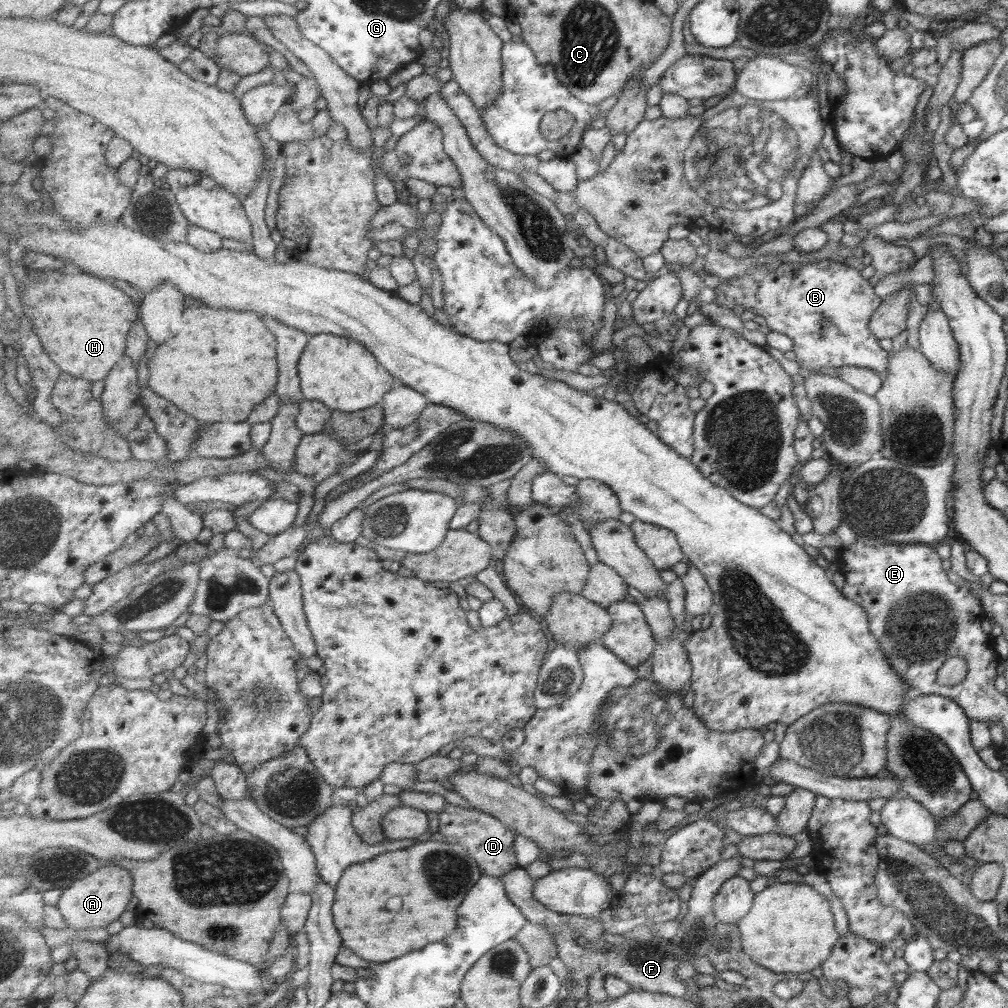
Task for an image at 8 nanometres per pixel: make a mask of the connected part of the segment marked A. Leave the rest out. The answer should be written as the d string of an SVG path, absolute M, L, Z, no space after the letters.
M100 865L98 869L82 880L72 882L65 888L58 902L58 909L62 912L67 924L73 930L98 930L107 928L111 922L119 920L125 908L134 897L133 875L126 868L115 865Z

